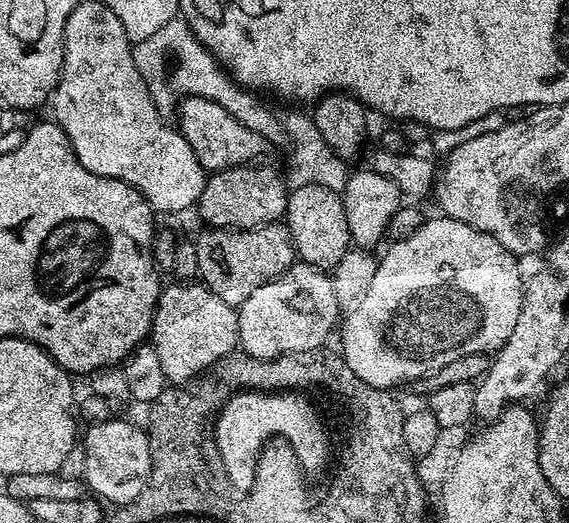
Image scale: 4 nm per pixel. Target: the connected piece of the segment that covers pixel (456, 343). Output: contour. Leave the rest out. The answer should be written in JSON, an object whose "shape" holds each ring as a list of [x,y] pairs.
{"shape":[[[438,214],[435,220],[430,221],[429,219],[422,223],[420,230],[416,230],[416,234],[412,234],[412,238],[395,240],[389,246],[391,248],[378,260],[376,278],[372,278],[372,282],[368,286],[368,294],[364,294],[364,302],[360,302],[360,306],[356,306],[356,310],[345,317],[346,325],[344,325],[345,320],[341,325],[343,328],[340,355],[352,370],[352,374],[356,374],[356,378],[377,388],[390,390],[393,389],[393,384],[400,384],[404,380],[407,382],[421,380],[423,376],[433,372],[435,368],[452,362],[452,358],[460,358],[464,354],[493,354],[504,346],[508,334],[512,334],[512,326],[516,326],[516,318],[520,318],[520,306],[524,291],[524,276],[518,273],[519,261],[514,253],[508,251],[504,245],[496,242],[496,238],[492,238],[486,232],[476,230],[445,214]]]}

